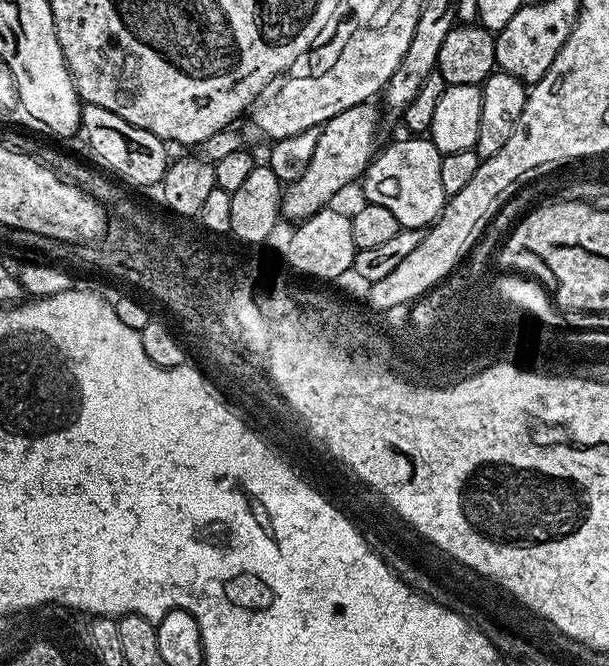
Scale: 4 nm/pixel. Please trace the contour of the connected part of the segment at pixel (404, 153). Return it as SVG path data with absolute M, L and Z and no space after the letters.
M408 139L412 140L396 140L389 148L381 147L373 155L372 163L362 177L363 199L370 204L386 206L386 210L398 218L401 228L424 230L436 223L446 203L440 174L442 154L431 139Z

